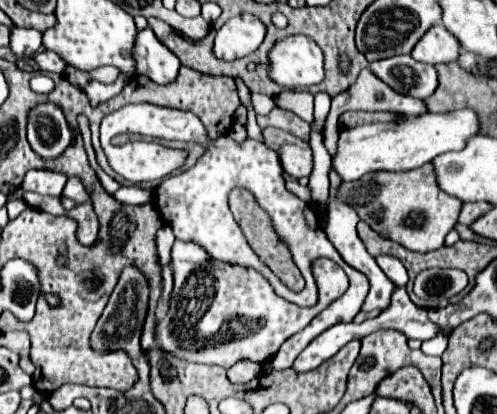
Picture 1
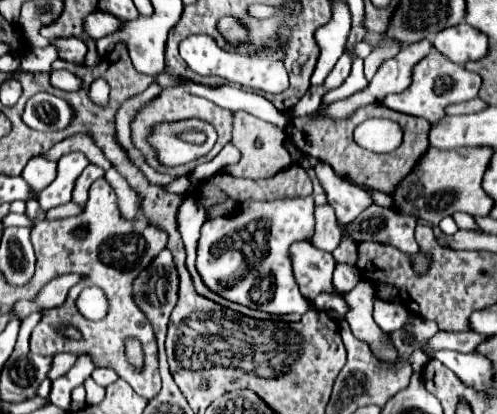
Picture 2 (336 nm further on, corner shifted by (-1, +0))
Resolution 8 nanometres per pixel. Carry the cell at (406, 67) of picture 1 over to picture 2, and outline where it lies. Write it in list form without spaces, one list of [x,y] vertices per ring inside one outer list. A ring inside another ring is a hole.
[[[435,50],[435,52],[429,52],[423,60],[419,60],[415,64],[415,70],[413,70],[413,76],[411,76],[411,86],[407,90],[399,92],[399,94],[385,96],[383,104],[387,108],[391,108],[391,110],[421,116],[421,118],[425,118],[429,122],[437,122],[439,118],[445,116],[443,108],[447,104],[465,102],[465,100],[475,98],[477,92],[479,92],[479,86],[481,86],[479,74],[465,70],[461,64],[455,64],[455,62],[447,60],[443,54],[439,54]]]

